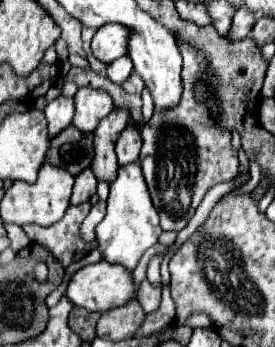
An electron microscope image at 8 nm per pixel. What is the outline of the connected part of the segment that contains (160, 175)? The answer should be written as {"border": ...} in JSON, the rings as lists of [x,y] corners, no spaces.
{"border":[[[178,44],[184,66],[182,66],[182,82],[184,94],[180,104],[170,112],[154,112],[148,124],[142,126],[144,146],[140,152],[140,166],[150,188],[150,196],[154,208],[160,216],[162,230],[180,232],[188,220],[194,216],[198,204],[202,202],[208,188],[220,182],[228,182],[238,174],[238,156],[232,152],[230,132],[216,126],[210,120],[206,108],[194,100],[192,82],[206,70],[204,56],[190,48],[188,44]]]}

